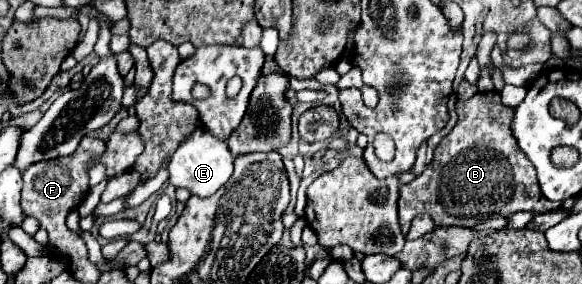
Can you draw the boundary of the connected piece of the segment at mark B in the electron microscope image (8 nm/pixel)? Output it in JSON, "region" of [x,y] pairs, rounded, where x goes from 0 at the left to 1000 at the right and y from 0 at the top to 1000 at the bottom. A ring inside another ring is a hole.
{"region":[[[820,324],[806,352],[789,352],[782,387],[785,437],[747,521],[741,577],[686,669],[684,768],[692,824],[720,754],[741,754],[751,796],[816,796],[837,768],[878,761],[895,739],[930,754],[964,725],[930,683],[919,592],[878,465],[885,387],[861,359],[857,324]]]}

